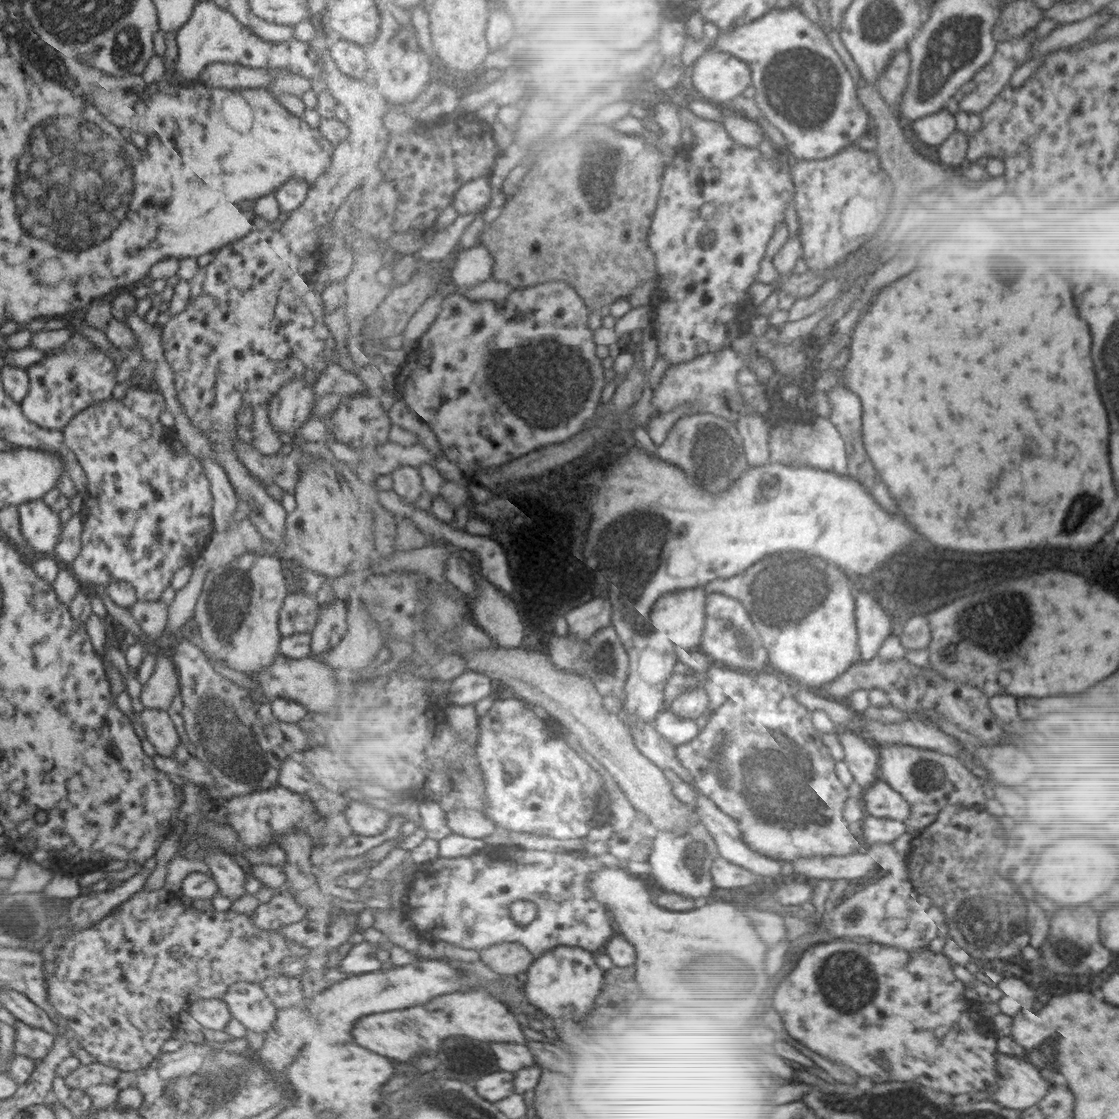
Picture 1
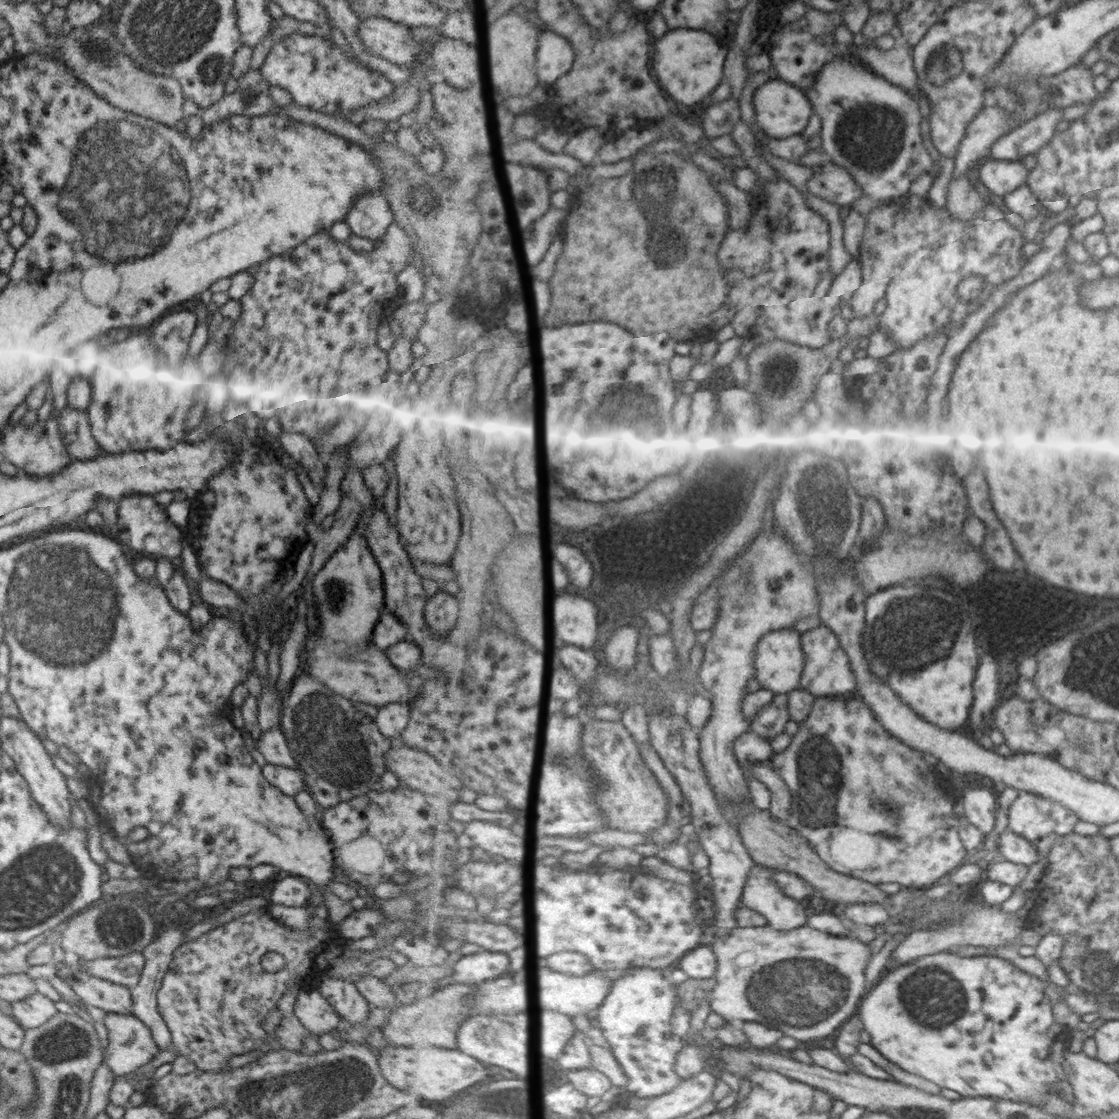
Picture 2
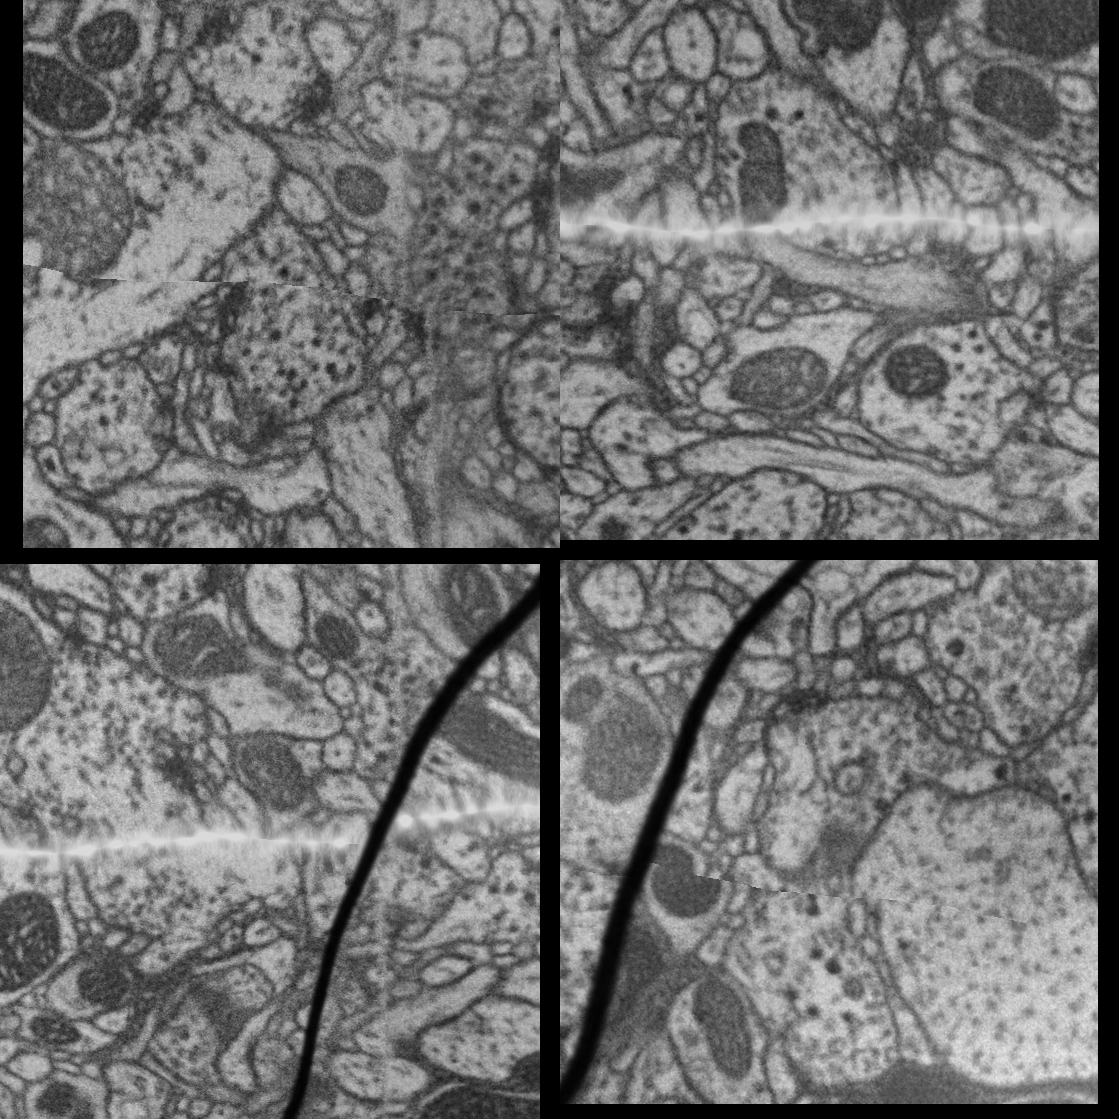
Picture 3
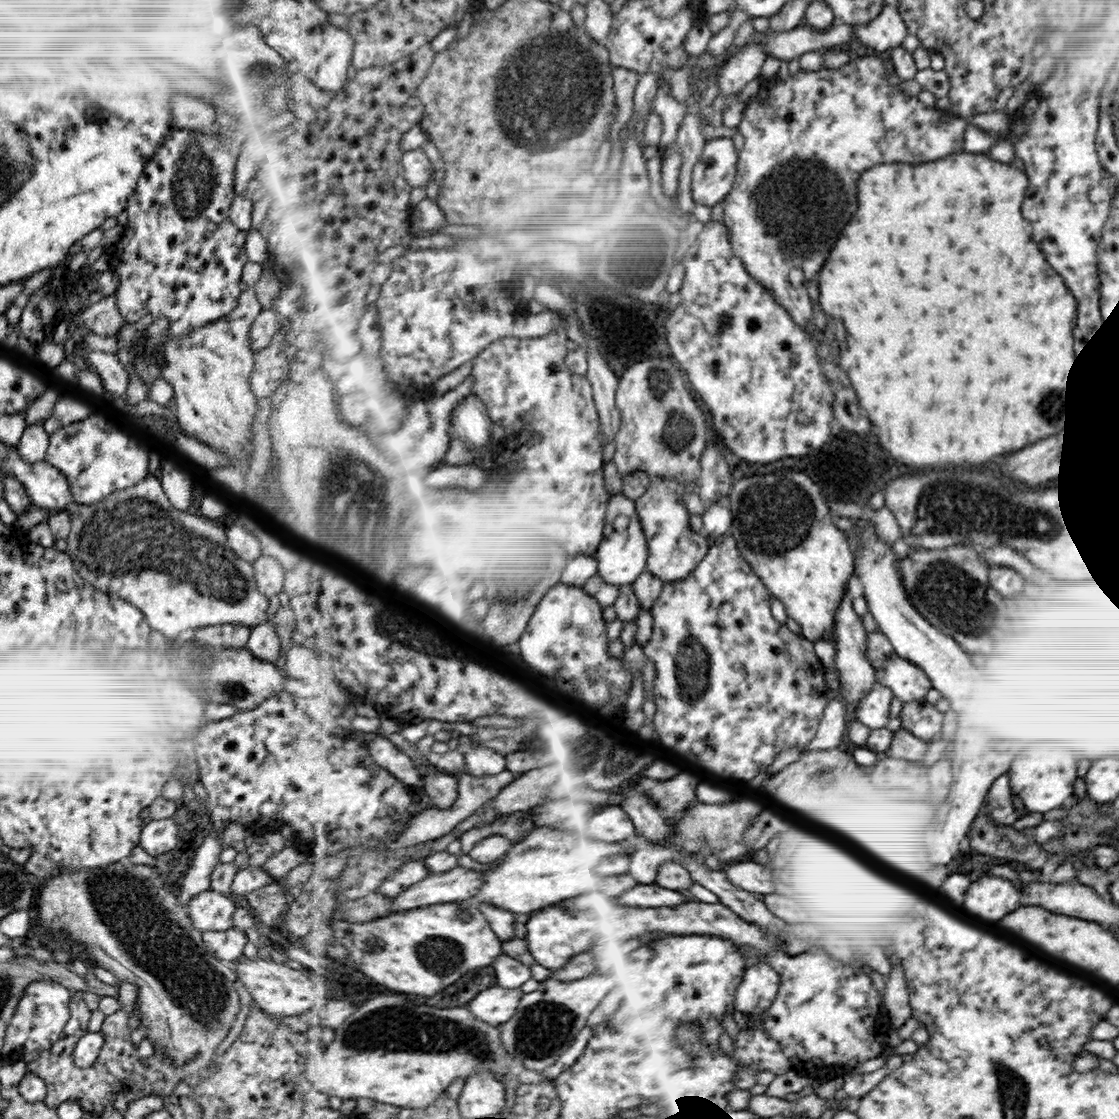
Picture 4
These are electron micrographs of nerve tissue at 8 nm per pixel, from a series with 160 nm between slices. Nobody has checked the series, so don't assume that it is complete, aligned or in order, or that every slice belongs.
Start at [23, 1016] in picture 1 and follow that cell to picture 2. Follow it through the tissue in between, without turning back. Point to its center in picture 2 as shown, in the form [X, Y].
[110, 998]

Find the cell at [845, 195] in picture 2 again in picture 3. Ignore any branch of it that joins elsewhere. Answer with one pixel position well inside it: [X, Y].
[770, 676]

